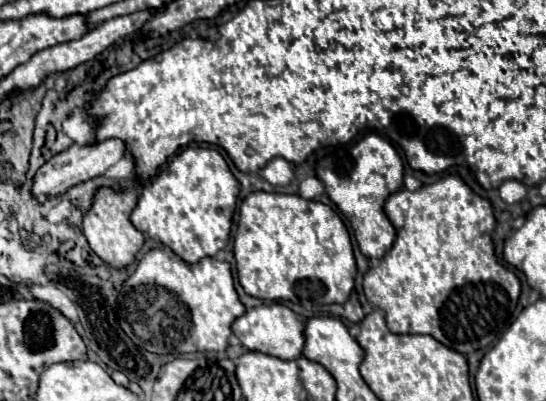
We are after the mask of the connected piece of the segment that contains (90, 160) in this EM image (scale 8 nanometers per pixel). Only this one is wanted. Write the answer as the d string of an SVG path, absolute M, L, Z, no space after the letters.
M110 138L104 142L88 142L88 144L72 144L68 150L60 152L52 160L48 160L34 178L34 196L52 196L52 194L62 194L70 186L76 186L80 182L86 182L94 176L104 174L110 166L114 166L120 158L128 154L128 148L122 140Z

